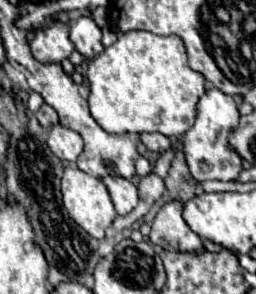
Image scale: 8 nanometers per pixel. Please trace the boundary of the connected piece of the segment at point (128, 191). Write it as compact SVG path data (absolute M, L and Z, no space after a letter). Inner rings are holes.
M106 175L106 177L102 177L102 181L108 187L108 193L112 197L112 203L116 207L118 215L126 215L136 207L138 191L132 181L118 177L118 175Z

